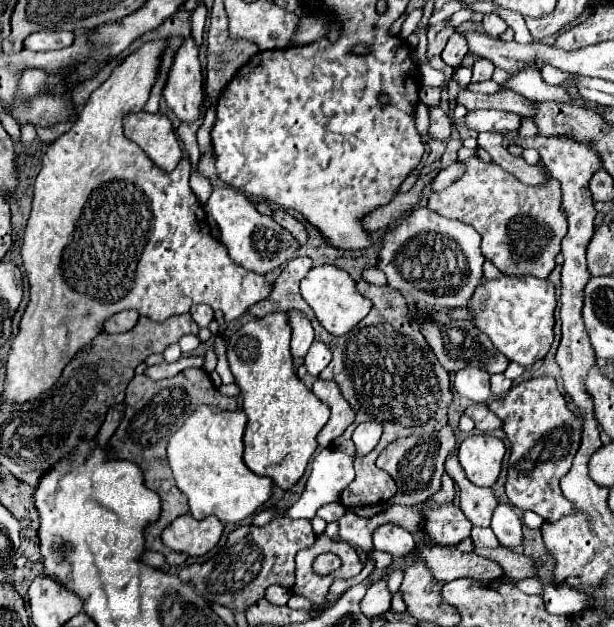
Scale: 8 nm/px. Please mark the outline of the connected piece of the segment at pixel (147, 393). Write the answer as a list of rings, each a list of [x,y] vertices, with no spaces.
[[[185,369],[179,375],[171,379],[161,379],[161,381],[151,381],[147,375],[135,375],[127,387],[127,397],[125,397],[125,411],[123,419],[113,433],[109,441],[109,459],[127,459],[139,465],[145,485],[155,491],[161,497],[161,513],[159,519],[149,523],[145,527],[145,549],[153,549],[165,555],[165,561],[169,565],[183,565],[187,561],[187,555],[175,553],[173,549],[165,547],[161,541],[161,531],[179,515],[189,513],[187,497],[179,491],[175,485],[175,479],[171,475],[171,469],[167,465],[167,455],[165,447],[169,437],[183,425],[183,421],[199,407],[199,405],[215,405],[221,409],[237,409],[237,397],[225,397],[221,395],[215,385],[211,383],[209,373],[203,369]]]

